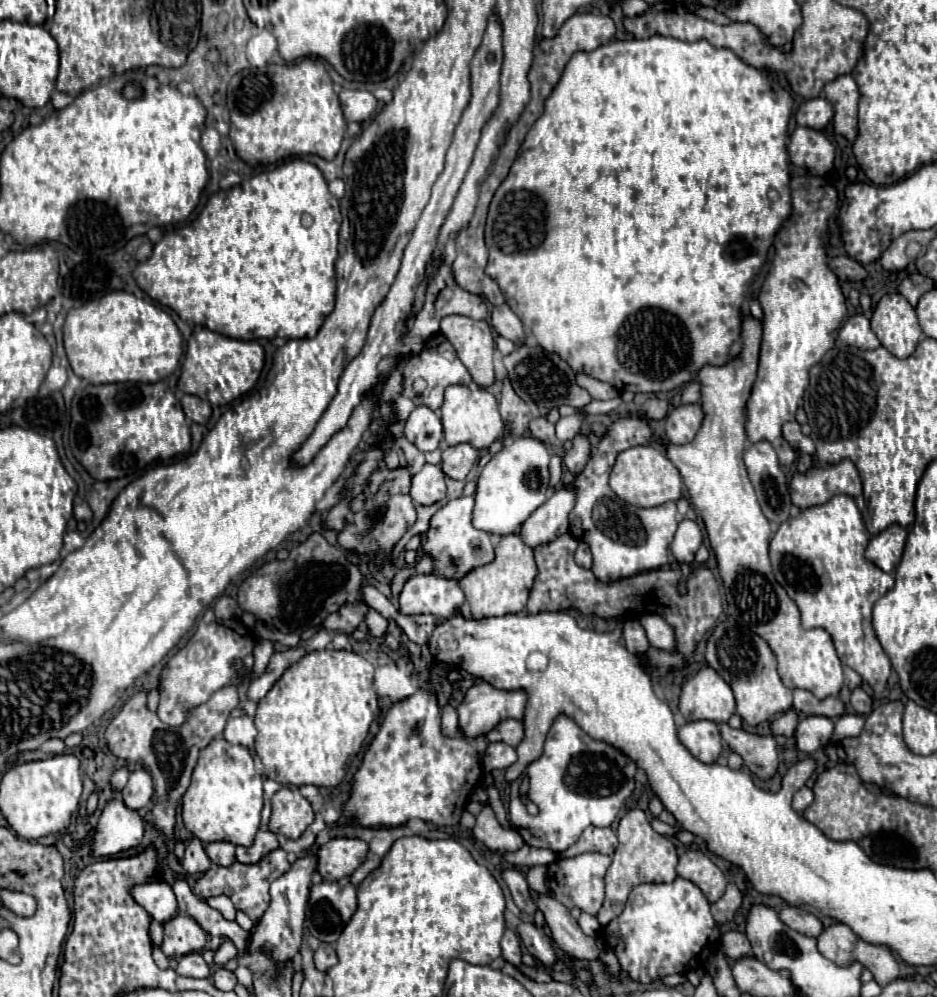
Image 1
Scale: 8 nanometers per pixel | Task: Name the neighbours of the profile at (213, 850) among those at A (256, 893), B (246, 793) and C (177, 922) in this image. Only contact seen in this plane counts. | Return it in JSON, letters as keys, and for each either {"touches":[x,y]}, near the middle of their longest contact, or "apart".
{"A":{"touches":[223,865]},"B":{"touches":[221,841]},"C":"apart"}

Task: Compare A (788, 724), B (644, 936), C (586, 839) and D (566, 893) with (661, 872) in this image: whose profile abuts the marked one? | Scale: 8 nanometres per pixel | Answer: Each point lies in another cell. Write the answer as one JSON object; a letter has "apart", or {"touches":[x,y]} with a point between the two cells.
{"A":"apart","B":{"touches":[642,883]},"C":{"touches":[617,841]},"D":{"touches":[604,884]}}

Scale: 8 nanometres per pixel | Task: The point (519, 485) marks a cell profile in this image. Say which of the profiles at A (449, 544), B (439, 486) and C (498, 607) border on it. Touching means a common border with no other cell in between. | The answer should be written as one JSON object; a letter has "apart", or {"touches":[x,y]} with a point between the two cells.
{"A":{"touches":[472,520]},"B":"apart","C":{"touches":[507,533]}}

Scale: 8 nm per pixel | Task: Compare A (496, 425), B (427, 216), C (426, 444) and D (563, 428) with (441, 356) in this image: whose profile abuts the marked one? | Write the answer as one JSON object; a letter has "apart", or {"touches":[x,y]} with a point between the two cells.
{"A":{"touches":[445,390]},"B":{"touches":[424,347]},"C":{"touches":[428,407]},"D":"apart"}

